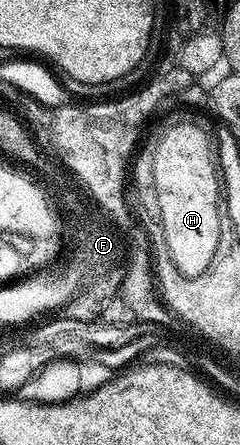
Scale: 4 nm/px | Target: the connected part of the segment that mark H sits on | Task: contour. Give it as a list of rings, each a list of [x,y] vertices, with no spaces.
[[[197,121],[190,123],[175,125],[174,127],[167,128],[160,132],[160,139],[158,141],[158,148],[156,150],[155,160],[155,188],[159,193],[160,210],[163,212],[163,224],[165,228],[165,237],[167,239],[167,247],[169,249],[169,256],[173,259],[175,265],[181,274],[187,275],[190,278],[197,277],[197,275],[203,273],[207,269],[207,265],[211,262],[211,257],[214,256],[216,247],[219,245],[219,221],[223,214],[223,186],[222,180],[219,178],[218,161],[215,158],[215,143],[203,128],[197,124]]]

